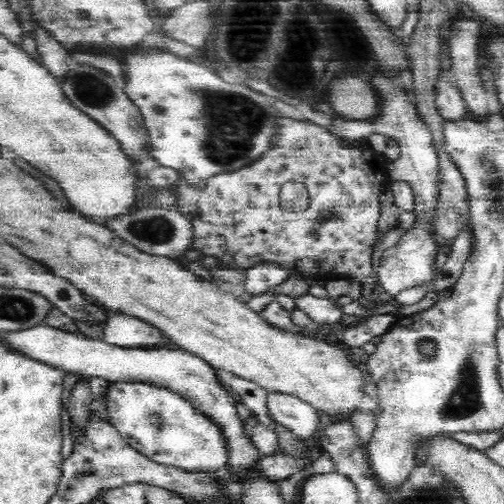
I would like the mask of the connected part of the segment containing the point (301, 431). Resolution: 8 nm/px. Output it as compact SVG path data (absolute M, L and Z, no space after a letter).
M270 392L266 404L272 420L294 436L307 439L317 432L317 409L297 396Z

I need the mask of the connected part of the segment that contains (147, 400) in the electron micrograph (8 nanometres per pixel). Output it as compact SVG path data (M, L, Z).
M110 381L106 400L107 420L134 450L154 462L190 471L224 467L226 445L220 431L178 393L140 381Z

